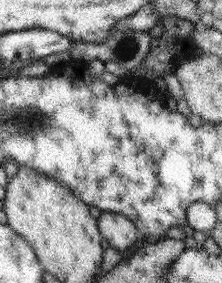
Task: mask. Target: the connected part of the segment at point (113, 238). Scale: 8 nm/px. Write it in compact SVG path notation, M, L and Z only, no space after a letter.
M103 211L97 220L101 236L109 242L110 247L125 253L144 237L125 215Z

